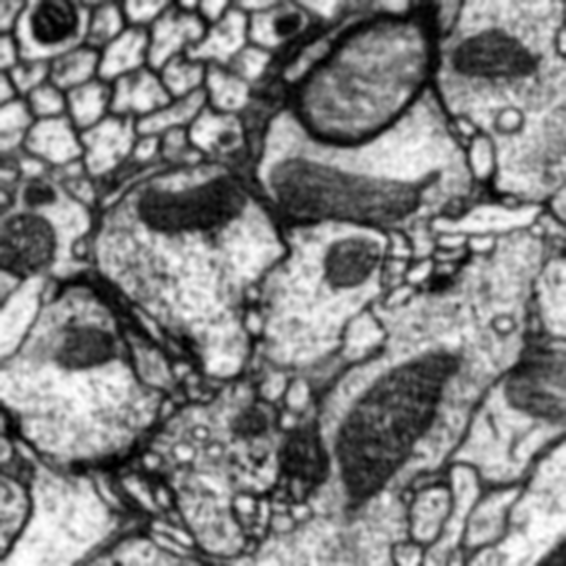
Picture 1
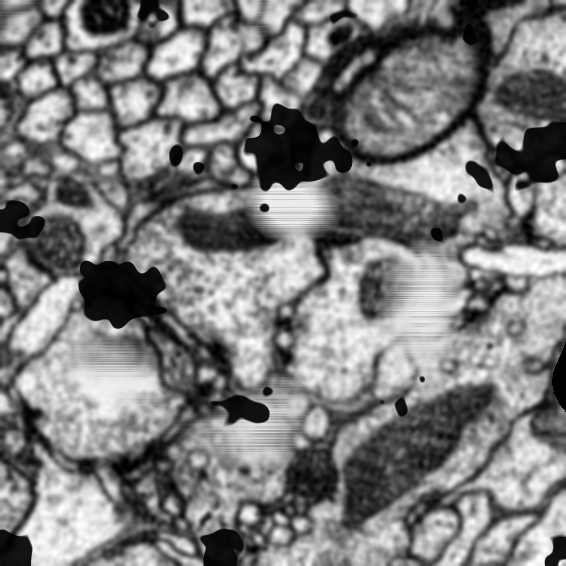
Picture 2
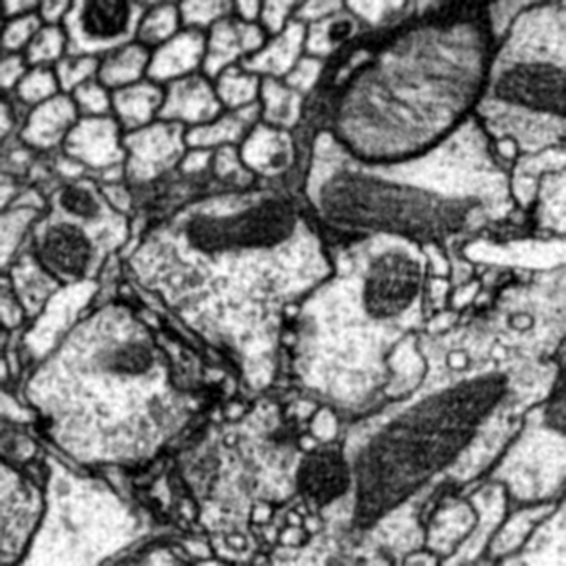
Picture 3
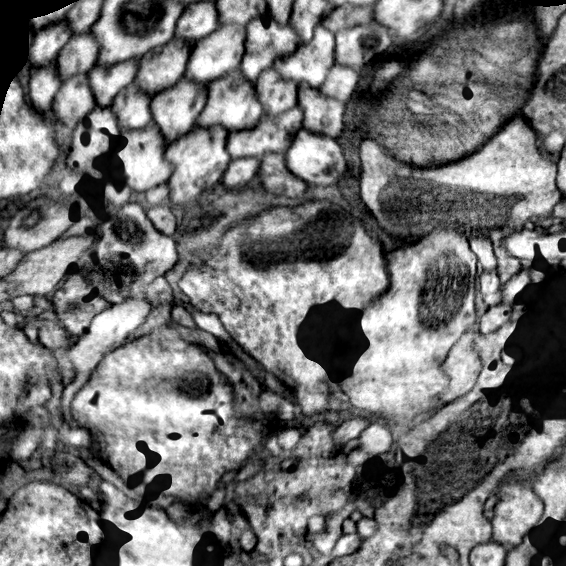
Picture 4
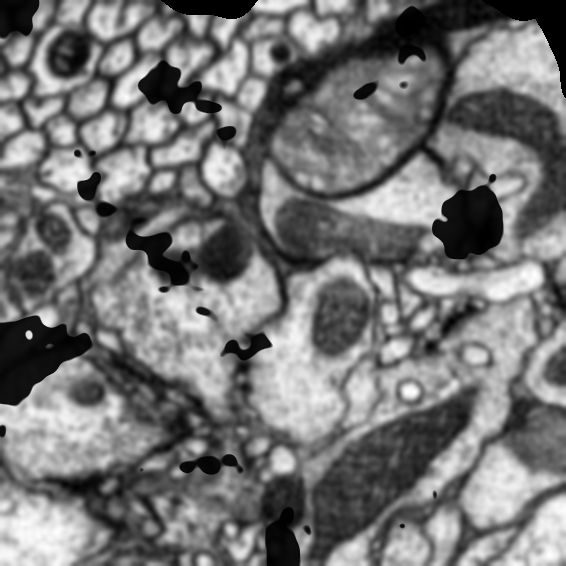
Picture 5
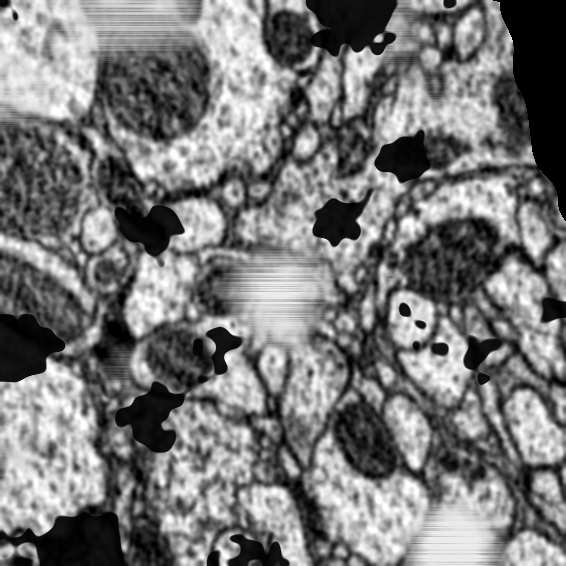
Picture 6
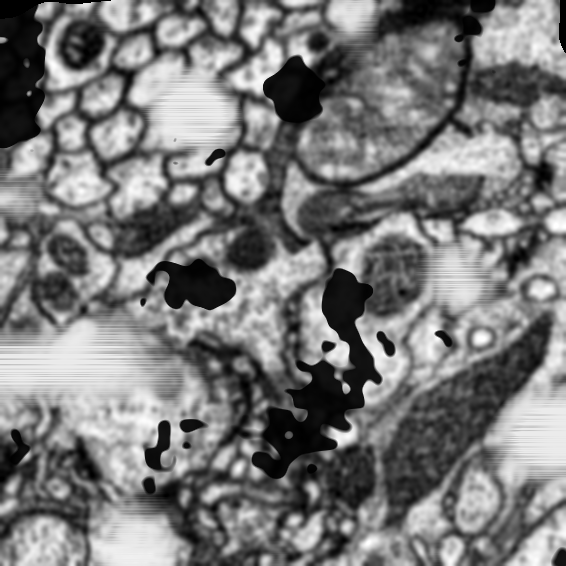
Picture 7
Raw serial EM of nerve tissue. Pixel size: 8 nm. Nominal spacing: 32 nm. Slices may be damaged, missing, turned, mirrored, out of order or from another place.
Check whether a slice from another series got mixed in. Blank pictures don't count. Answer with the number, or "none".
6

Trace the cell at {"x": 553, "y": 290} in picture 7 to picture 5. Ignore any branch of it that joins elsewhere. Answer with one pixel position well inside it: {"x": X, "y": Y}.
{"x": 474, "y": 355}

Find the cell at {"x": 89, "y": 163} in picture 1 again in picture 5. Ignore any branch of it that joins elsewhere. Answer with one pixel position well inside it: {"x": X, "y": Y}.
{"x": 125, "y": 172}

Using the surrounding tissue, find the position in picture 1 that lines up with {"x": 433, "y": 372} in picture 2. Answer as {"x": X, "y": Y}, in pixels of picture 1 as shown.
{"x": 403, "y": 333}

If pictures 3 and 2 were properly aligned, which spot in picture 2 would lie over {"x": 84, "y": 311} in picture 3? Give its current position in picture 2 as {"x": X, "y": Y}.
{"x": 77, "y": 304}

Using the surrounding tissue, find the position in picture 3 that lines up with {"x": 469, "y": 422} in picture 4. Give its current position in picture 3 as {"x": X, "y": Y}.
{"x": 411, "y": 423}

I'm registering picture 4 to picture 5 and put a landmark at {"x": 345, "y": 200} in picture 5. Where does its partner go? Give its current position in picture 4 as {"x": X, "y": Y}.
{"x": 447, "y": 171}

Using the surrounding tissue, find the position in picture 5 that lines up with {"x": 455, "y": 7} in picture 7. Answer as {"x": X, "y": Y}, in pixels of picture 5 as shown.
{"x": 439, "y": 33}

